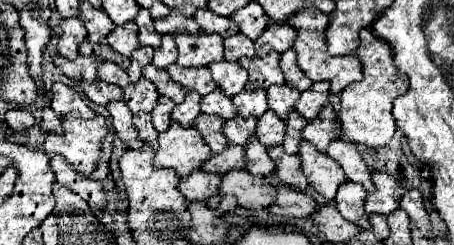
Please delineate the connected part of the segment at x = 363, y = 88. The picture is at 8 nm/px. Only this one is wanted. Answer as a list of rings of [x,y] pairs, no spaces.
[[[370,29],[360,31],[360,47],[356,49],[356,55],[362,61],[364,67],[364,79],[360,83],[348,85],[340,93],[340,121],[342,121],[342,133],[354,141],[368,147],[382,147],[388,145],[396,131],[396,123],[392,117],[392,103],[398,95],[404,95],[408,91],[408,77],[400,73],[392,61],[392,49],[386,41],[376,37]]]

